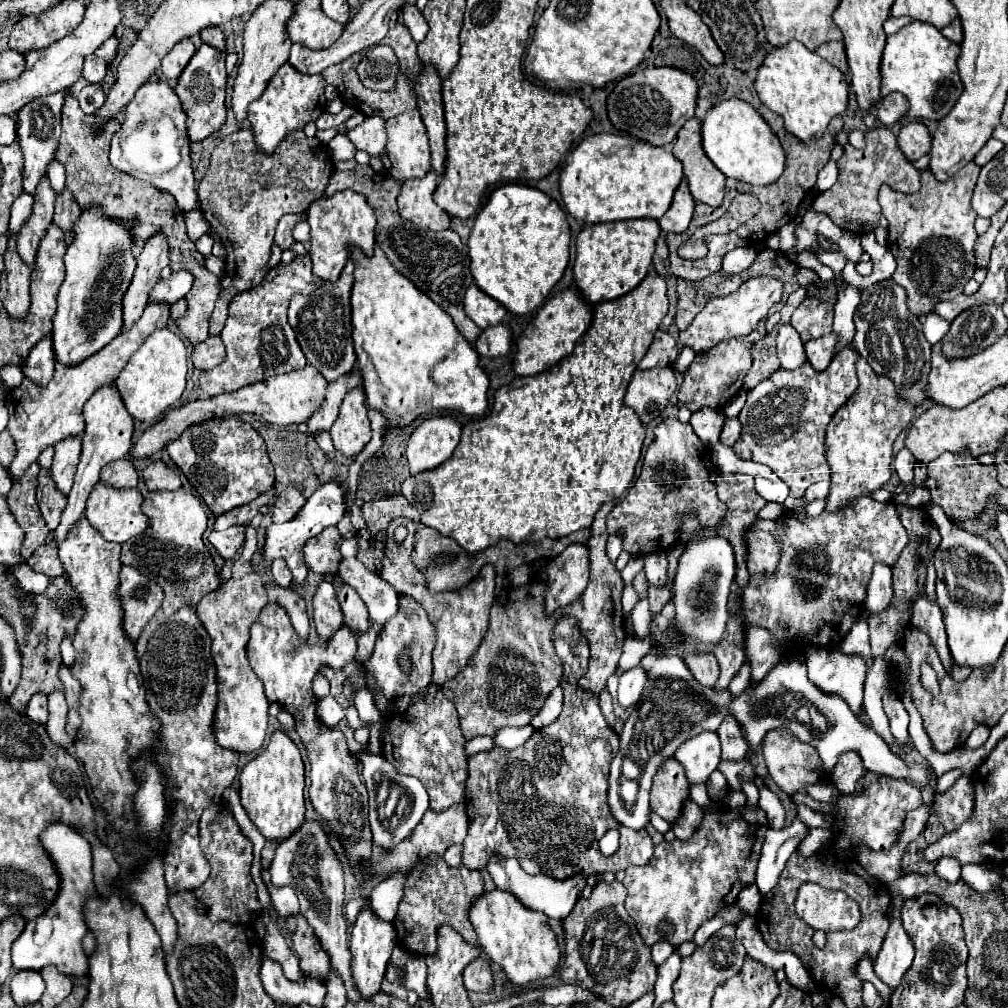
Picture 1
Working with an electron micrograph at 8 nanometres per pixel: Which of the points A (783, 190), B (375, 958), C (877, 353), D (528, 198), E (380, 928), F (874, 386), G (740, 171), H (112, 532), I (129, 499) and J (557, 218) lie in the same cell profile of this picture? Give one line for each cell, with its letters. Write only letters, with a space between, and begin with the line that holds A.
A
B E
C
D J
F
G
H I

